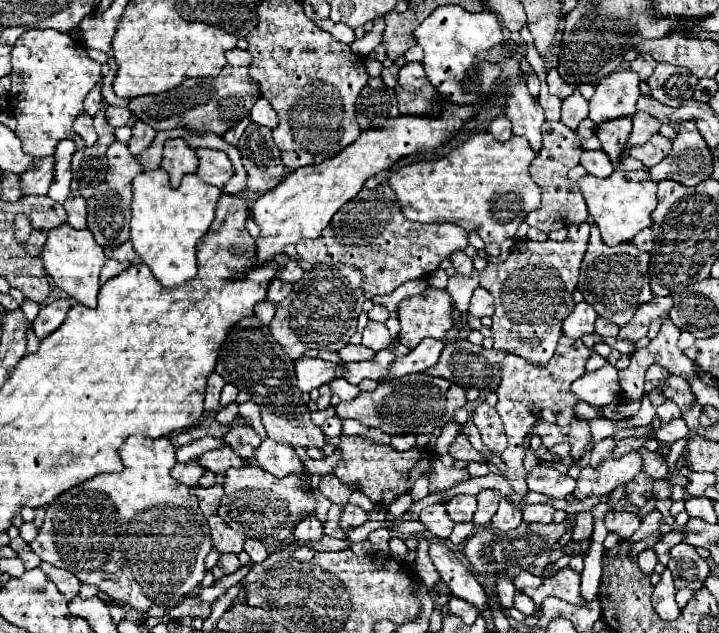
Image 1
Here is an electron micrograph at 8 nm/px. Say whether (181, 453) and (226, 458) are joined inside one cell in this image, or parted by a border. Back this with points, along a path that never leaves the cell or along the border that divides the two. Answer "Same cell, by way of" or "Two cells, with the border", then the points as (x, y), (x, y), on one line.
Two cells, with the border (197, 459), (200, 456), (202, 456), (204, 452), (208, 452), (208, 450), (218, 450), (218, 448), (222, 448), (222, 446), (228, 446)

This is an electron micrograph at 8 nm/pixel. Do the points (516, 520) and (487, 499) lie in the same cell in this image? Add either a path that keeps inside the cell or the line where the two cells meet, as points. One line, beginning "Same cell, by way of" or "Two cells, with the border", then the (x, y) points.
Two cells, with the border (488, 526), (490, 520), (492, 519), (492, 516), (496, 515), (501, 497), (503, 497)

